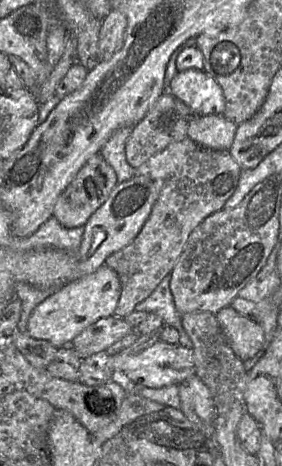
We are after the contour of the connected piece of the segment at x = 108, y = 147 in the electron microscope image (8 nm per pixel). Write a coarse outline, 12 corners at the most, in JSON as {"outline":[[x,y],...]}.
{"outline":[[133,127],[117,129],[100,154],[117,181],[133,176],[125,145]]}

